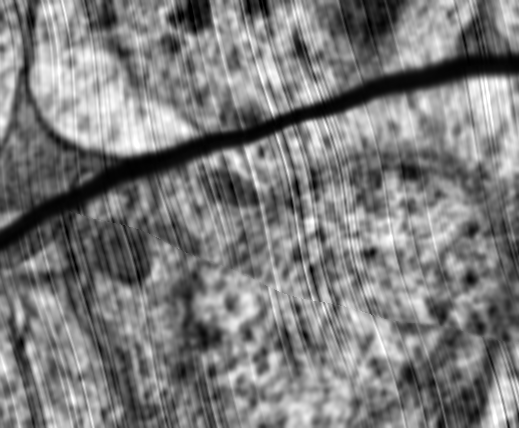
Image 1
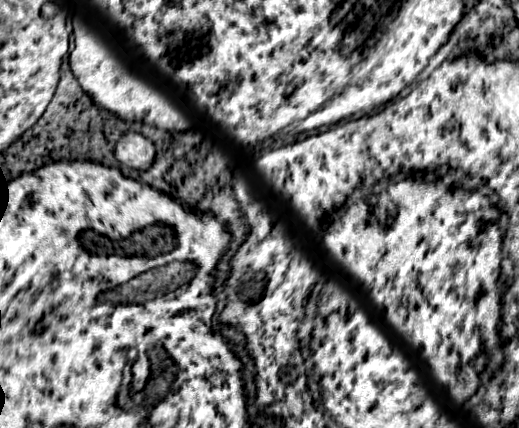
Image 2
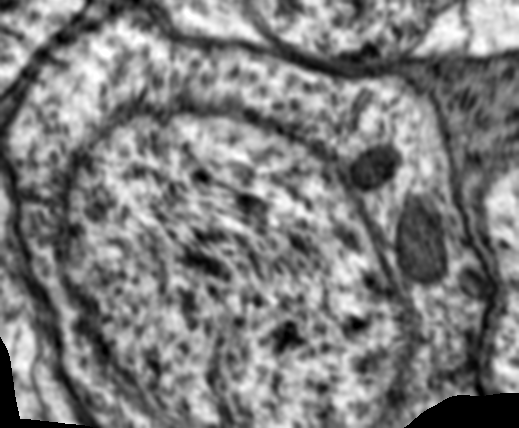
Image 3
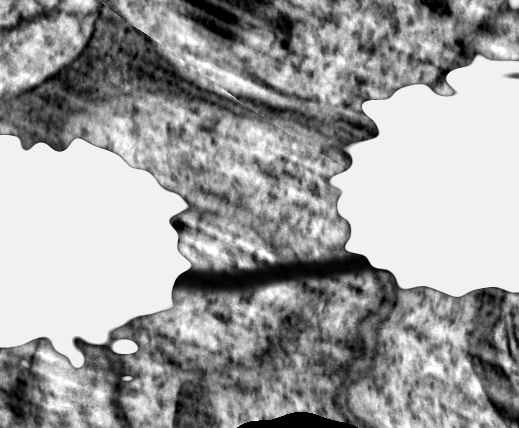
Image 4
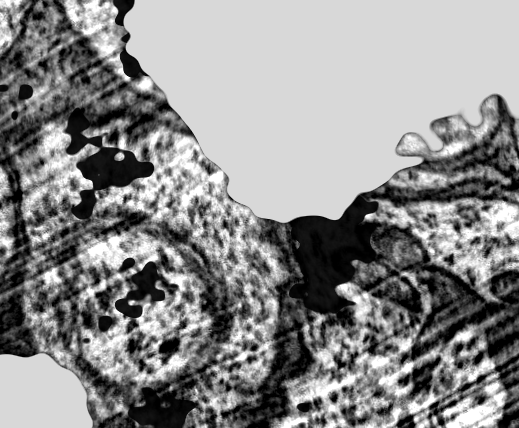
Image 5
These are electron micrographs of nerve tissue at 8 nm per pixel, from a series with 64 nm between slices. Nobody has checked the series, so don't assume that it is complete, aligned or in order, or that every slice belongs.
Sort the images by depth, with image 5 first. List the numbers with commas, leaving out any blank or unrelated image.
5, 4, 2, 1, 3

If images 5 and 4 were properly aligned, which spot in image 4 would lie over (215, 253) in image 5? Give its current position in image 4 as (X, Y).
(289, 251)

